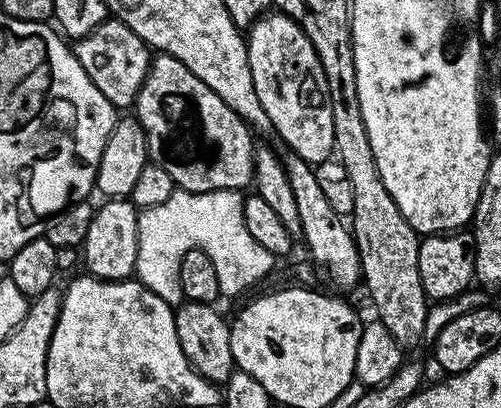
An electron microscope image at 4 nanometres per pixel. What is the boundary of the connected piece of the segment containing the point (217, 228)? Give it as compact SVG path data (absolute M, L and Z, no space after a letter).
M177 188L163 204L139 211L138 260L135 277L147 290L154 292L170 307L181 305L178 284L178 264L191 250L201 250L214 260L218 272L220 293L226 299L236 298L243 290L256 286L278 262L277 255L266 252L250 232L246 232L244 219L245 195L238 190L215 190L192 194Z

